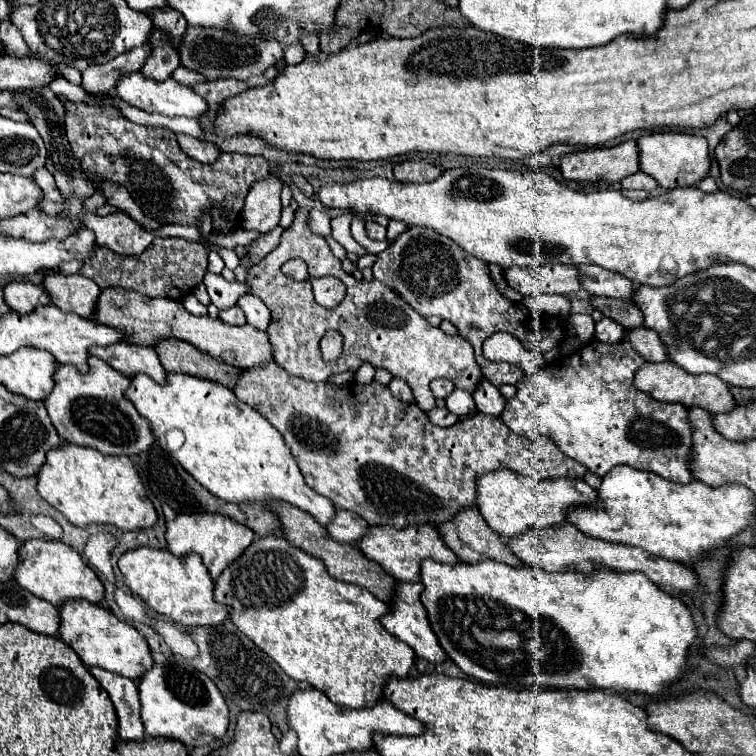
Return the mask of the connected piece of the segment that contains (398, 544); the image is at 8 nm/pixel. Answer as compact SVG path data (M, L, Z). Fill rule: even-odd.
M420 524L408 528L392 528L392 526L370 526L368 532L356 542L356 548L364 552L370 560L378 562L392 578L404 582L418 582L420 580L420 562L424 558L432 558L444 564L456 564L458 556L440 540L434 526Z

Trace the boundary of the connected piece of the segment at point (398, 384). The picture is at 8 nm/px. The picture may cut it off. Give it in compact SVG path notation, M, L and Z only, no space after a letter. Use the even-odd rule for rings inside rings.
M392 378L392 382L390 382L390 392L398 398L398 400L402 400L402 402L414 402L414 396L412 396L412 392L410 392L410 388L408 388L408 384L404 382L404 380L400 380L400 378Z

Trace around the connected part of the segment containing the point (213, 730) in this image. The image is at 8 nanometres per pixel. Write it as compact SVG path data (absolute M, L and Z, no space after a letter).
M154 664L138 680L140 718L148 736L180 740L194 748L220 740L228 730L228 706L214 682L190 664Z

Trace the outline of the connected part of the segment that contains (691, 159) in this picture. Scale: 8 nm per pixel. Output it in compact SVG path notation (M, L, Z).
M654 132L638 138L640 148L640 170L652 176L662 188L694 186L710 170L708 144L704 136L680 134L680 132Z

